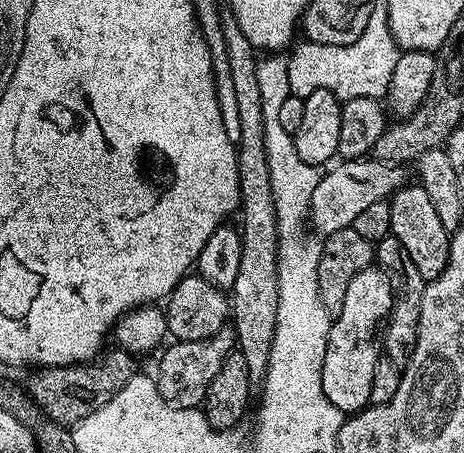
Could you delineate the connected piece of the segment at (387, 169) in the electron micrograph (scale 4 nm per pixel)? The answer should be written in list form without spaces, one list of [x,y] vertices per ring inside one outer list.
[[[374,158],[340,159],[338,163],[328,167],[320,175],[317,190],[313,190],[309,217],[310,227],[316,233],[323,232],[324,237],[333,235],[337,230],[352,227],[357,214],[361,214],[365,206],[373,206],[373,202],[378,200],[387,200],[395,189],[404,187],[408,179],[406,170],[406,167],[387,164],[383,160]]]

